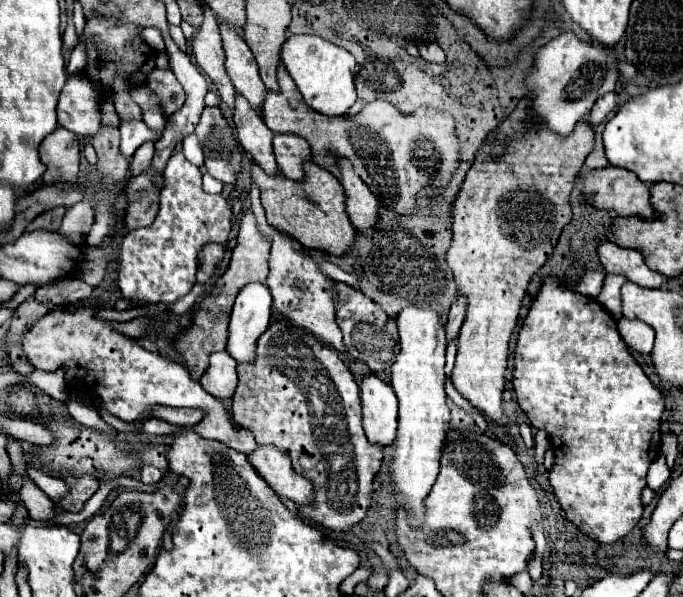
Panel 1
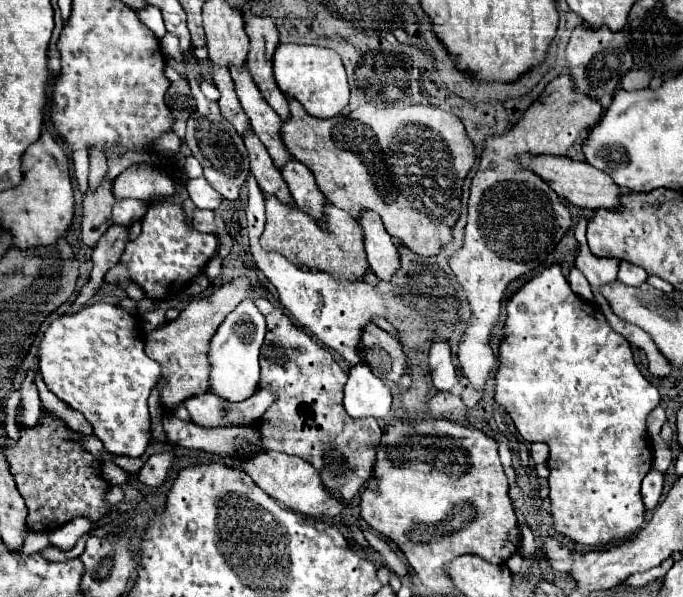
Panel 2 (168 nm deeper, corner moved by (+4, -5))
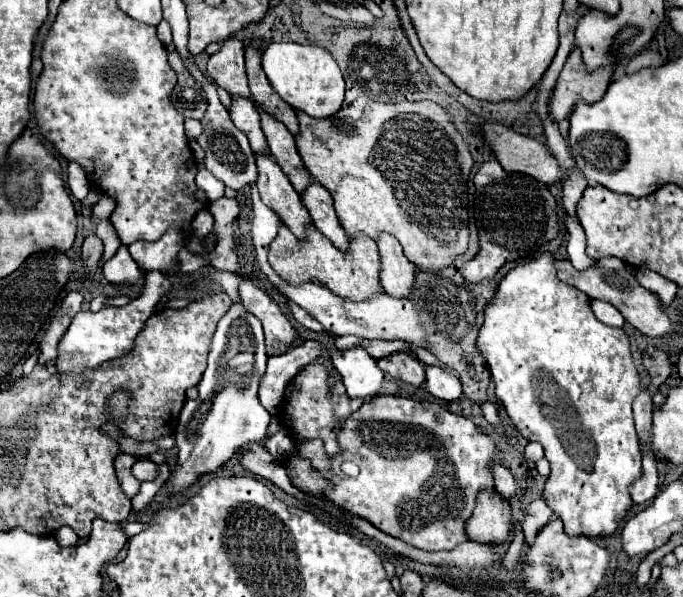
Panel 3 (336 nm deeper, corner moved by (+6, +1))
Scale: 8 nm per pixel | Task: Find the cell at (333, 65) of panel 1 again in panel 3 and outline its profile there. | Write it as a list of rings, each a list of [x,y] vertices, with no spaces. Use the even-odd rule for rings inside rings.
[[[271,43],[263,51],[263,71],[273,89],[295,109],[305,111],[311,117],[331,117],[341,109],[345,97],[343,73],[335,57],[319,45],[299,43]]]

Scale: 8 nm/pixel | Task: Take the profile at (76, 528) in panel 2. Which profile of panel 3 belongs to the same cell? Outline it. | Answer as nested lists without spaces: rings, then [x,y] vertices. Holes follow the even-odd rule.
[[[59,527],[57,531],[55,531],[55,539],[57,539],[57,543],[61,545],[61,547],[73,547],[73,545],[77,545],[77,541],[79,541],[79,537],[77,537],[77,533],[73,533],[73,529],[71,527]]]

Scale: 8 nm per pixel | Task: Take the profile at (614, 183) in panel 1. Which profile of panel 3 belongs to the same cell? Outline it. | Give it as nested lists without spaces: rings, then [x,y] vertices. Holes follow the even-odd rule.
[[[487,123],[481,127],[487,143],[491,145],[491,151],[495,153],[497,161],[503,165],[505,171],[517,171],[517,173],[525,173],[525,175],[531,175],[535,177],[537,181],[545,183],[545,185],[553,185],[553,183],[563,183],[567,177],[569,177],[569,171],[563,169],[559,165],[559,161],[555,159],[555,155],[547,149],[547,145],[531,139],[531,137],[525,137],[525,135],[519,135],[515,133],[513,129],[507,129],[505,125],[499,125],[499,123]]]

